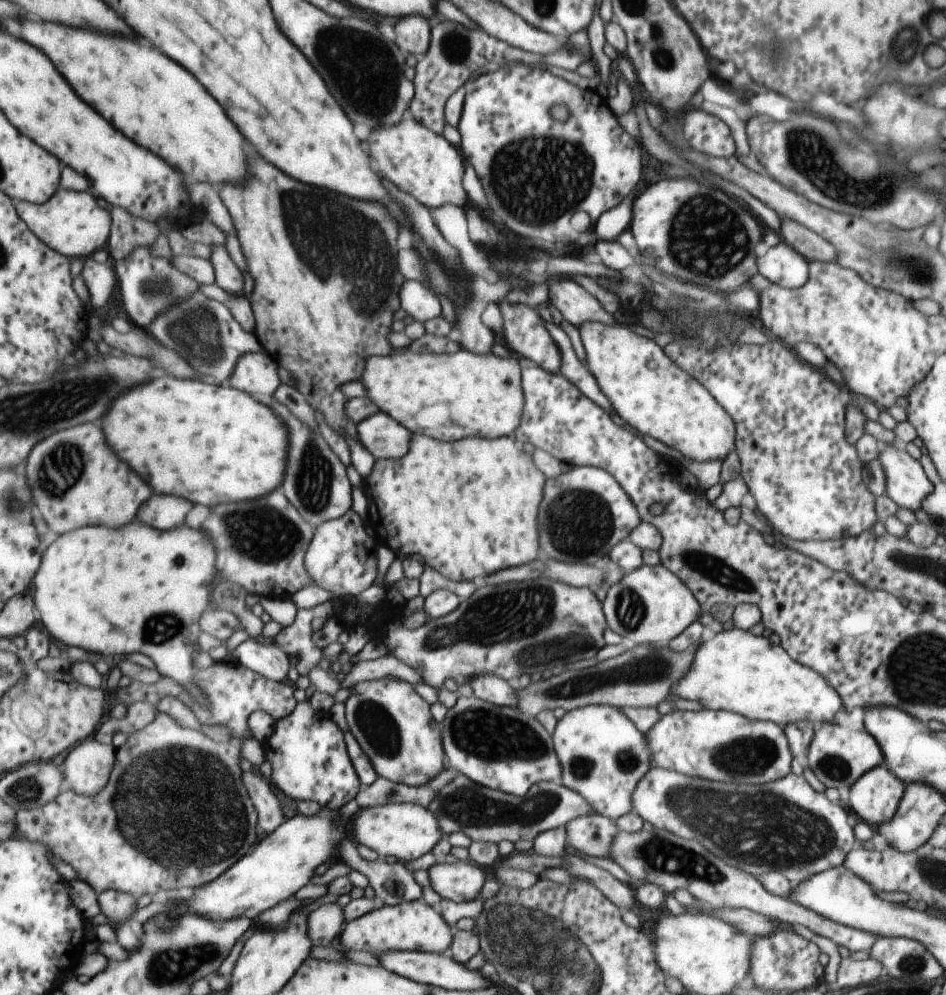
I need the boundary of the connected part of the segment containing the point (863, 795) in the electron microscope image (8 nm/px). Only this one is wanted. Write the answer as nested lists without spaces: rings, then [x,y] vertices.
[[[882,764],[866,772],[849,788],[849,807],[875,829],[897,814],[905,788],[906,784]]]

